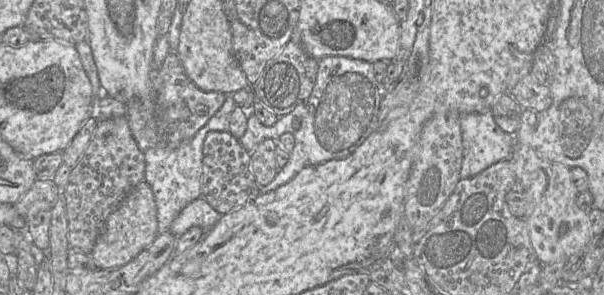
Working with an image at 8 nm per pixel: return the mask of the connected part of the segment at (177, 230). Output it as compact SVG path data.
M200 196L180 211L170 226L170 232L179 237L194 226L208 232L216 225L221 216Z

